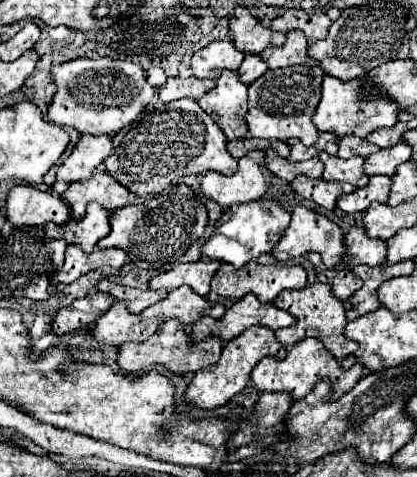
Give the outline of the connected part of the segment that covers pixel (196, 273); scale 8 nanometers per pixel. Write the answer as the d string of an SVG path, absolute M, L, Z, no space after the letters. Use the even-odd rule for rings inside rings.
M199 260L199 262L187 262L187 264L179 264L169 272L163 272L159 276L155 276L149 286L153 290L165 288L165 290L175 290L181 284L191 286L197 294L207 296L209 294L209 282L215 274L215 270L221 266L219 260Z

